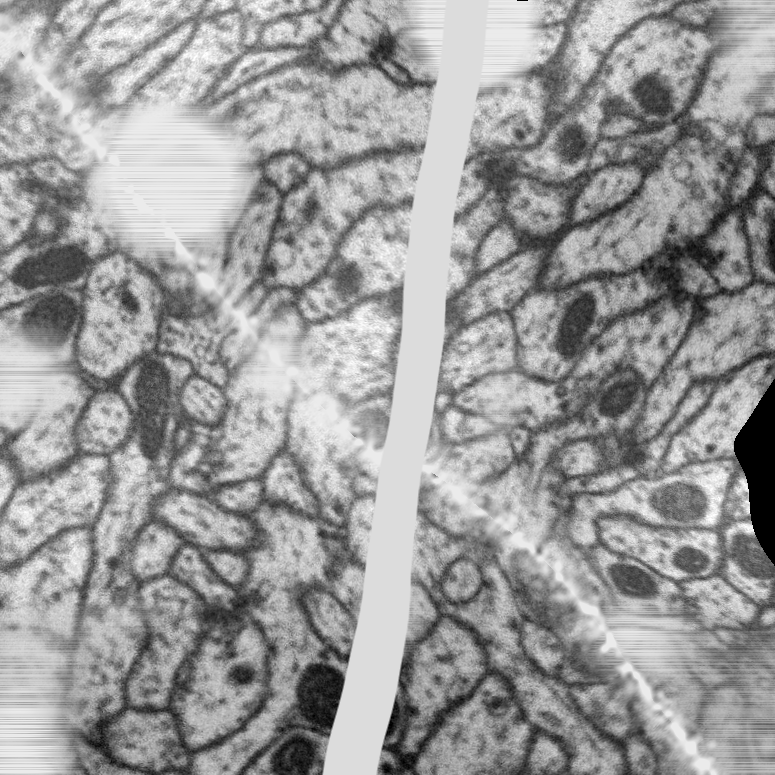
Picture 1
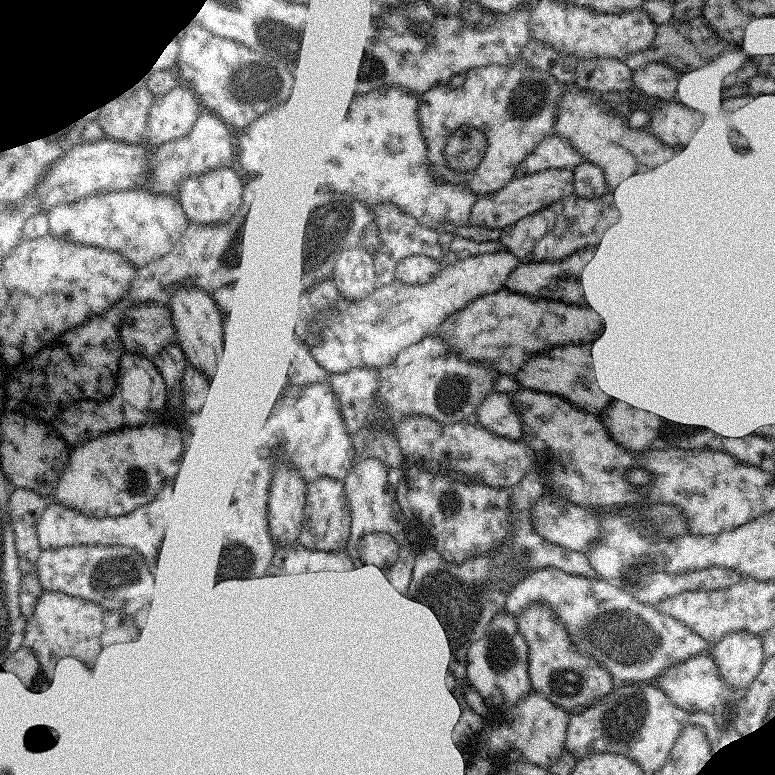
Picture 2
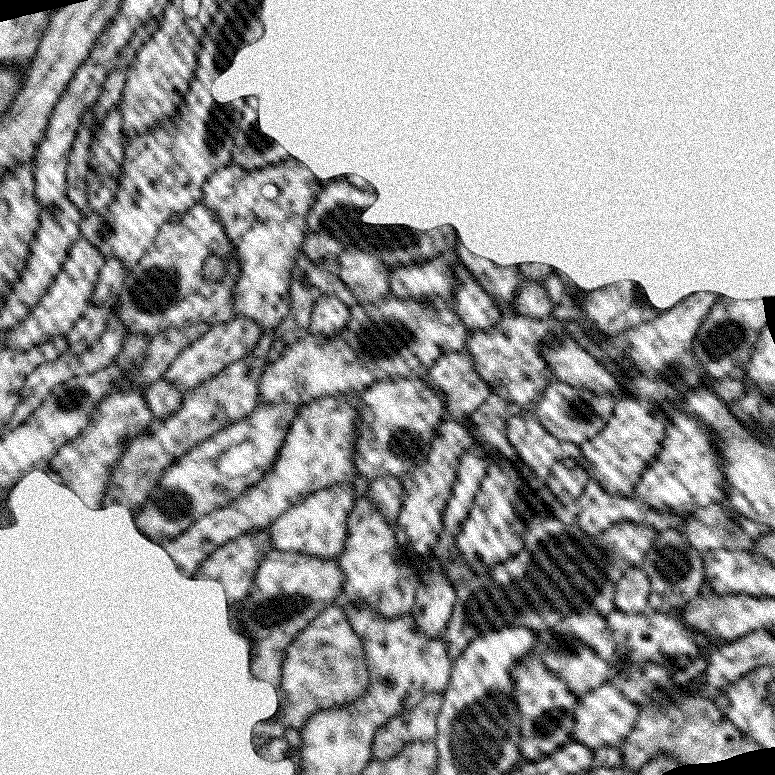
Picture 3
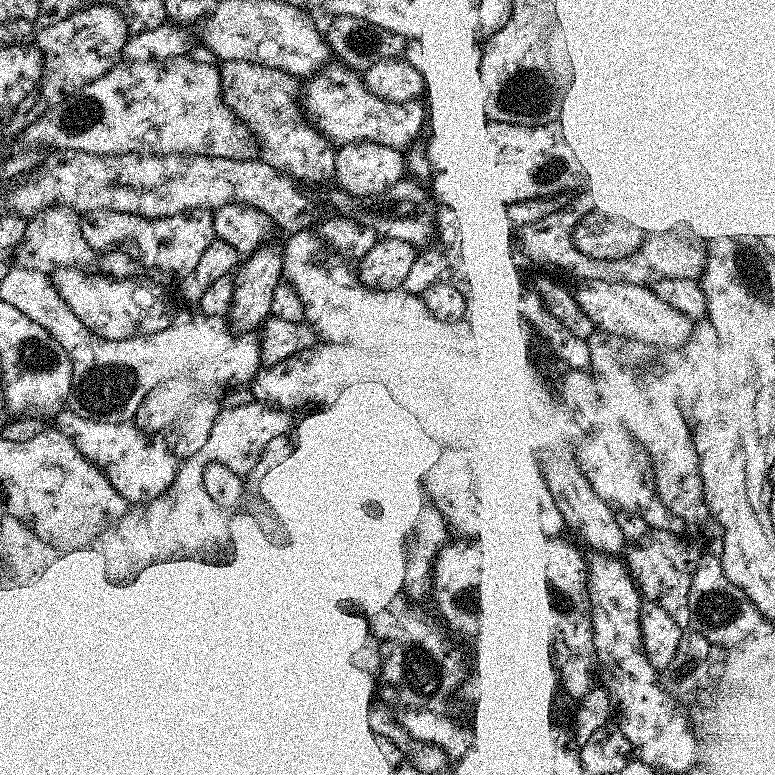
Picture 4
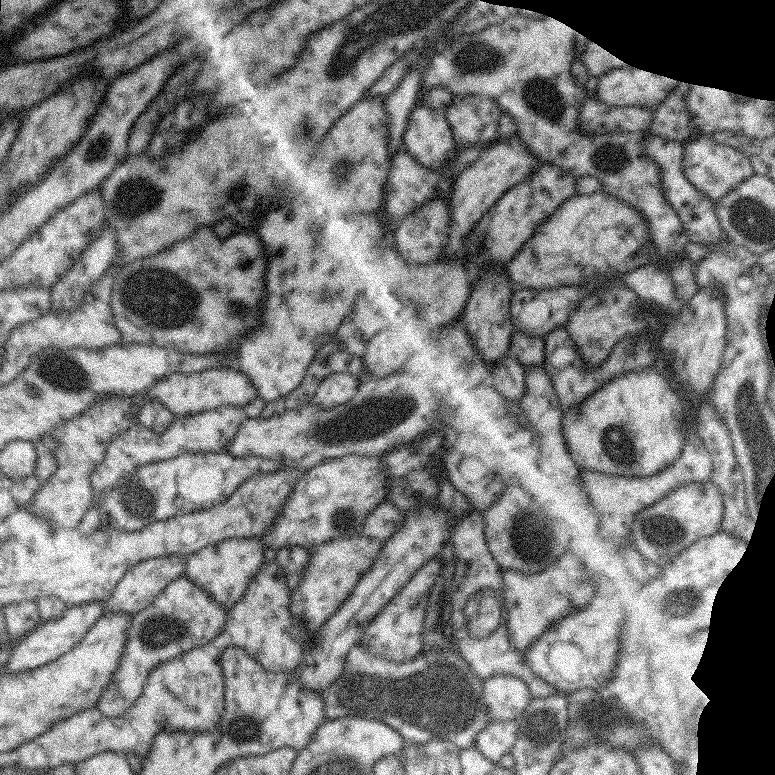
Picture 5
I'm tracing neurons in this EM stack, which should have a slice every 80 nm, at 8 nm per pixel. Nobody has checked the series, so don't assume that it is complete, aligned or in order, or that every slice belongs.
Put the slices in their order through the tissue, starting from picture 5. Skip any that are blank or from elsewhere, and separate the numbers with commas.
5, 3, 2, 1, 4

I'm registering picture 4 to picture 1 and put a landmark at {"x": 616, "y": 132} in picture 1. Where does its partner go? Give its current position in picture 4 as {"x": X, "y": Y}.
{"x": 714, "y": 651}

